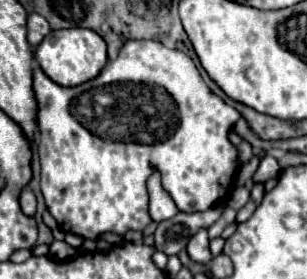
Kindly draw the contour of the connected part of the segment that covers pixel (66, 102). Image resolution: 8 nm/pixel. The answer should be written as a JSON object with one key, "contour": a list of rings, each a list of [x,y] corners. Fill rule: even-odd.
{"contour":[[[129,40],[97,78],[75,88],[61,88],[39,68],[33,68],[33,92],[41,134],[41,190],[47,210],[63,232],[95,240],[105,232],[123,236],[129,230],[143,230],[149,224],[145,182],[153,172],[161,174],[163,188],[183,212],[207,210],[229,196],[231,176],[237,172],[237,150],[227,134],[239,114],[209,90],[193,60],[181,50],[167,48],[155,40]],[[103,94],[113,94],[111,106],[101,106],[99,98]]]}

